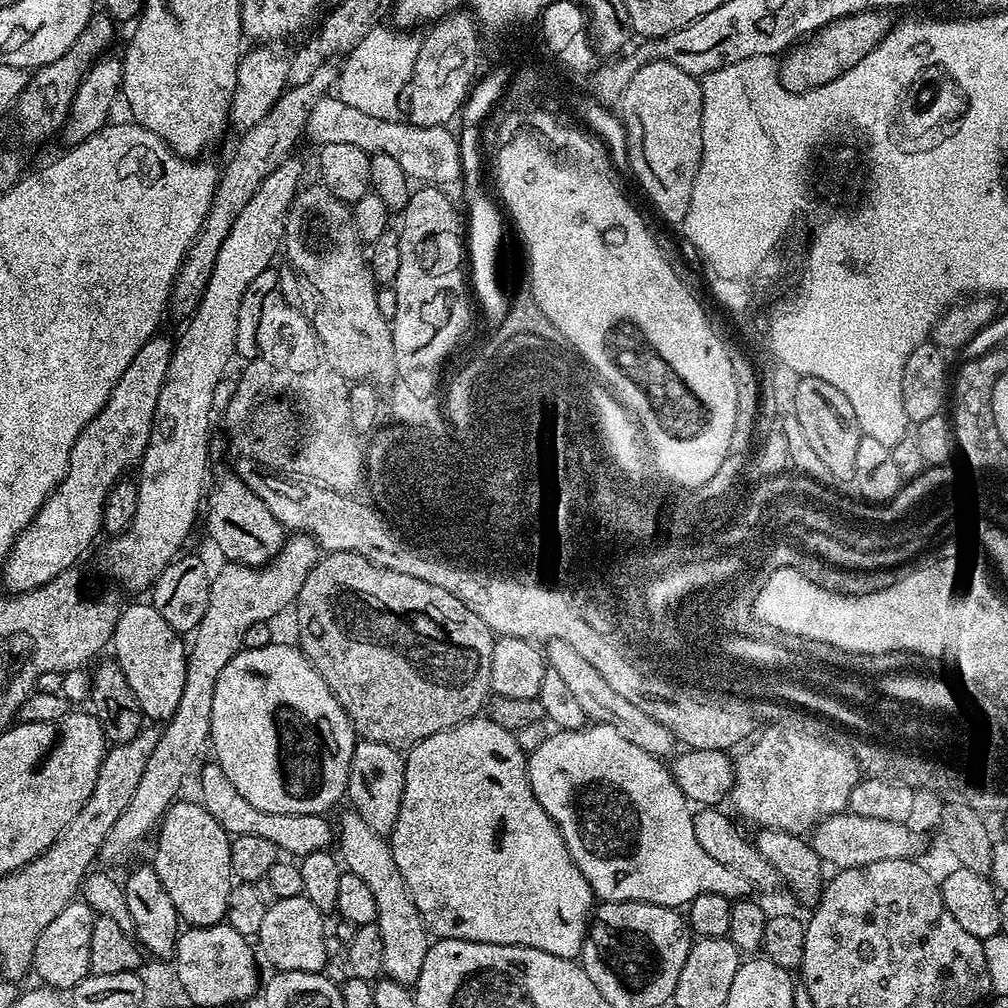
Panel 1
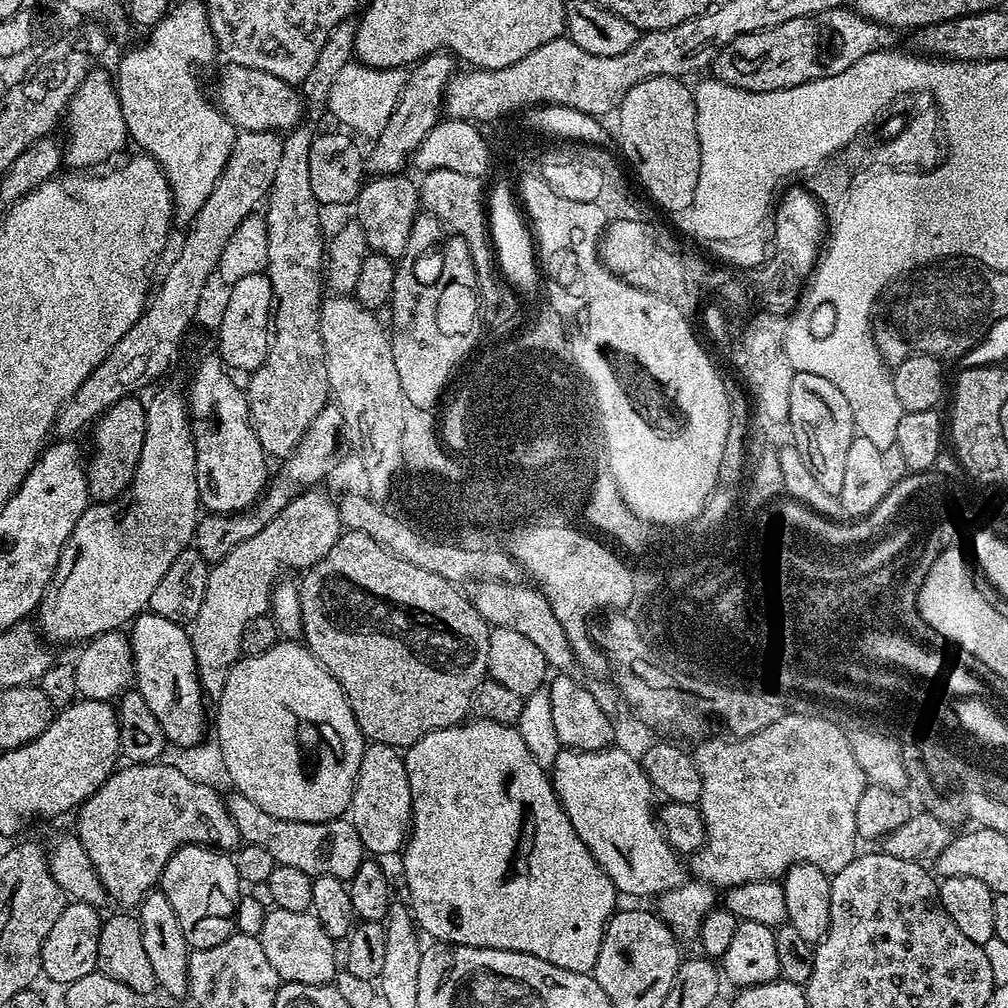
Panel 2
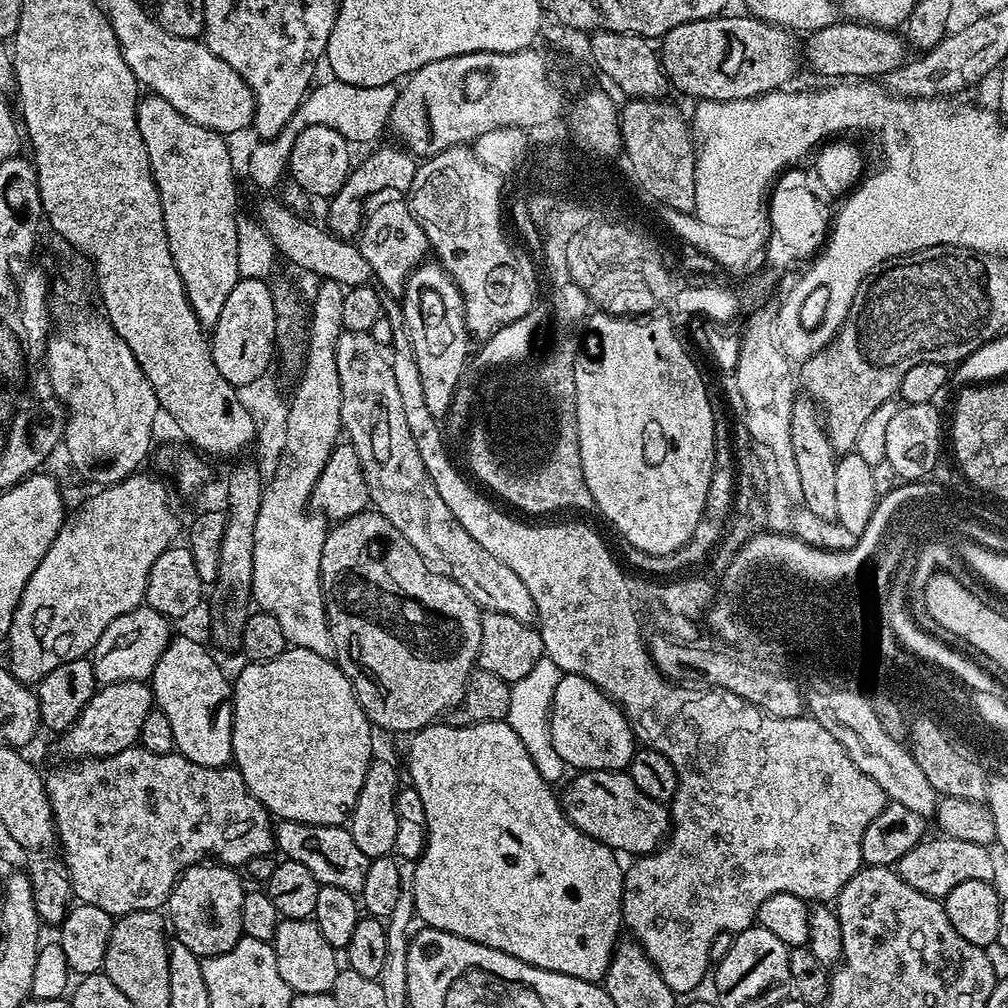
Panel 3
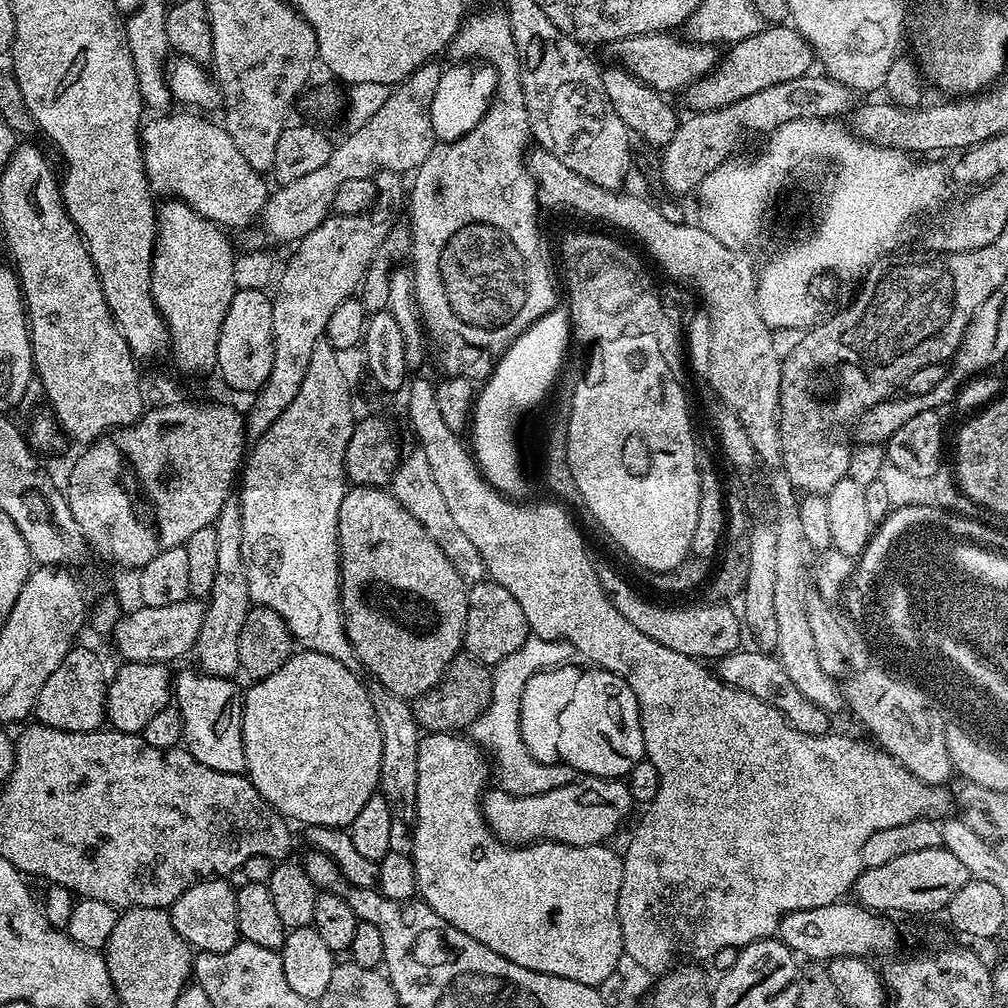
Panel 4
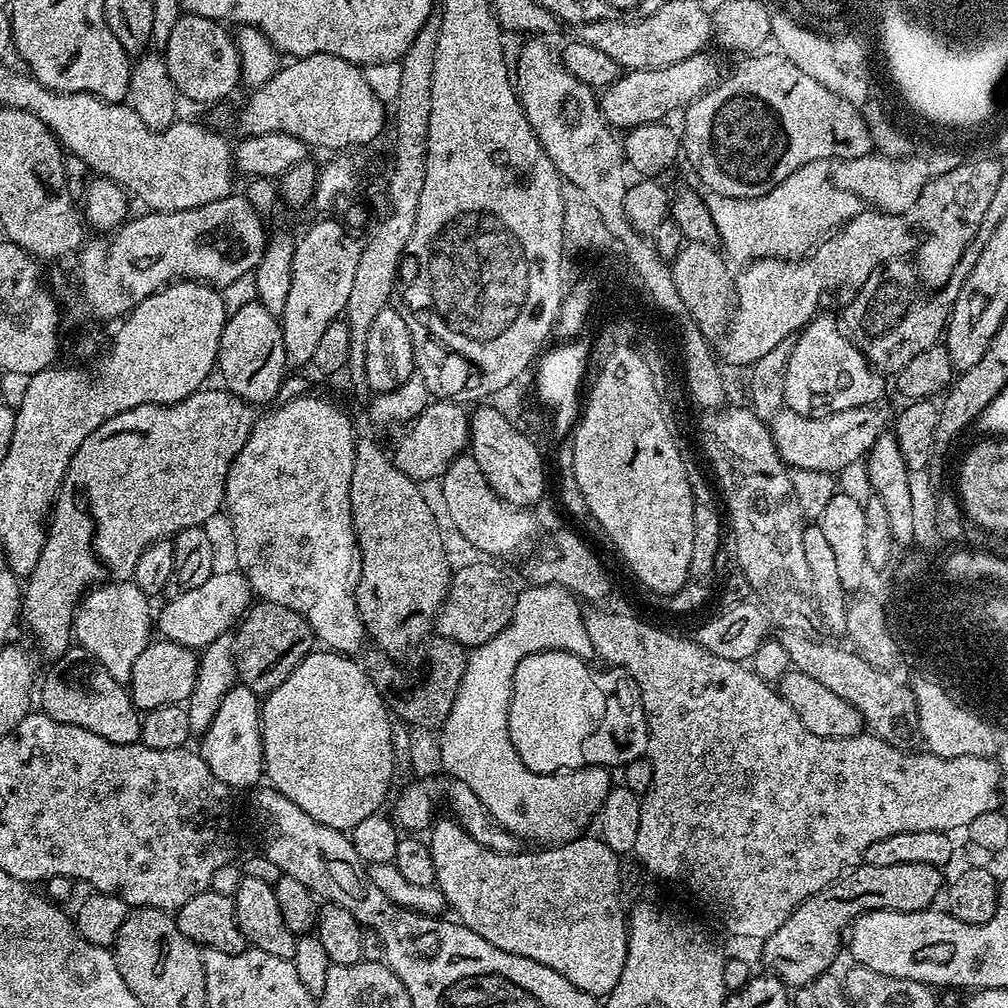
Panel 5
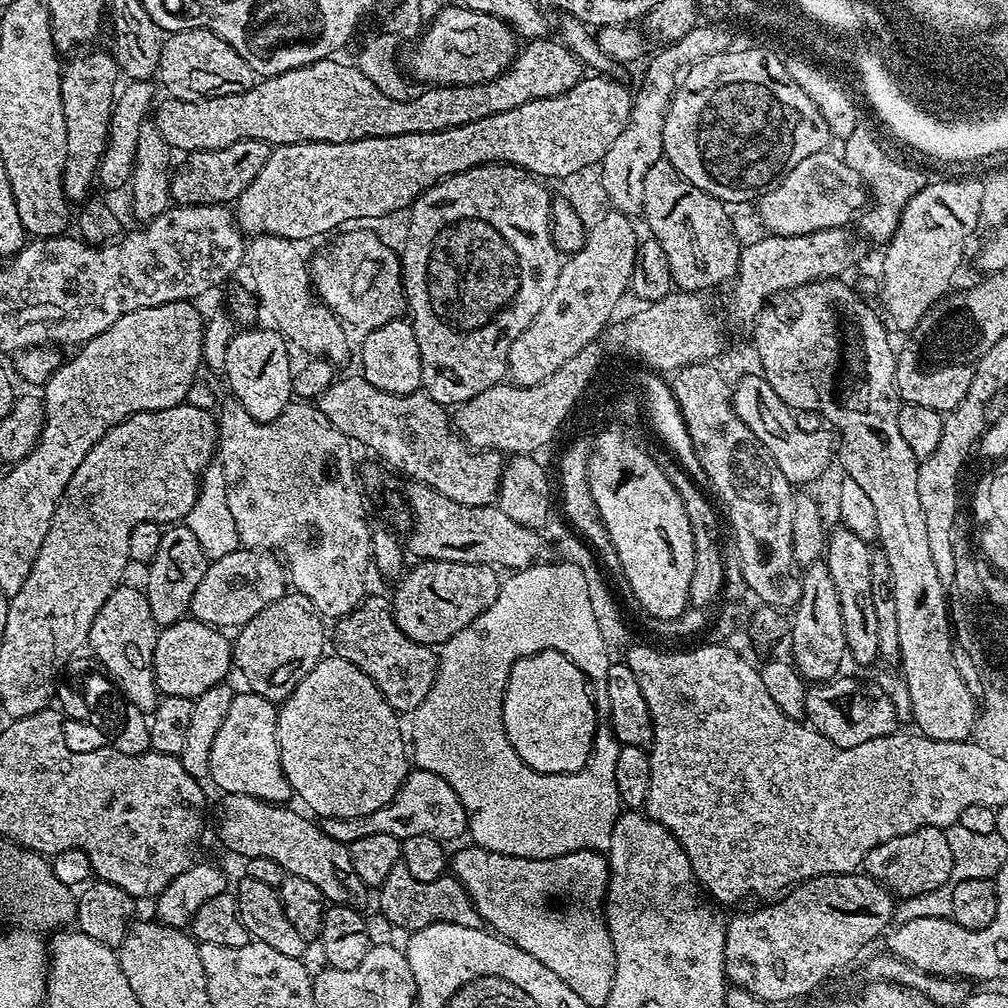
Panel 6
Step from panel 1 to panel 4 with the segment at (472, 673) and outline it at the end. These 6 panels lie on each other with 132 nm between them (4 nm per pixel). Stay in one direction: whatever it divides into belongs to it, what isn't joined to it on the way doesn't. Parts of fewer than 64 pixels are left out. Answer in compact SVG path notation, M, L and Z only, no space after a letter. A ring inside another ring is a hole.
M352 486L345 491L342 506L338 510L338 526L336 527L338 542L340 543L340 609L344 611L344 629L348 641L354 646L356 657L364 664L364 672L373 680L377 680L386 690L405 698L423 696L425 692L436 687L444 679L452 659L464 647L464 631L466 630L466 614L468 613L469 585L454 570L450 558L442 554L438 542L426 534L422 522L410 514L392 496L391 491L384 486Z

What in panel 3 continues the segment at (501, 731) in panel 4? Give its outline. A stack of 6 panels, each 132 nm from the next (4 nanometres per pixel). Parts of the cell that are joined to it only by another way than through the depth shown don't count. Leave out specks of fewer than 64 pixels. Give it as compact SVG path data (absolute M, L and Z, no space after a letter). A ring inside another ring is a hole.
M542 658L526 674L526 678L518 678L518 682L510 685L510 710L508 711L508 725L522 738L522 746L526 746L526 754L538 766L538 774L549 782L563 781L565 779L566 765L564 759L559 756L558 750L554 750L554 742L550 738L550 722L552 721L552 703L554 702L554 690L558 690L558 682L562 673L560 667L547 658Z

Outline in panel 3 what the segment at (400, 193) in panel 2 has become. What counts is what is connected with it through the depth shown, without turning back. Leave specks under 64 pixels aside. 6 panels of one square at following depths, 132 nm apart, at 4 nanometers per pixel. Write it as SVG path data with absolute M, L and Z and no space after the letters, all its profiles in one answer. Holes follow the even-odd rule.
M388 198L380 203L384 202L385 204L378 205L373 212L371 209L365 215L364 224L360 227L358 246L362 250L362 258L370 262L375 283L391 296L400 298L404 295L408 276L417 264L425 263L427 256L424 255L429 255L430 249L426 234L422 226L418 226L407 203L400 198Z

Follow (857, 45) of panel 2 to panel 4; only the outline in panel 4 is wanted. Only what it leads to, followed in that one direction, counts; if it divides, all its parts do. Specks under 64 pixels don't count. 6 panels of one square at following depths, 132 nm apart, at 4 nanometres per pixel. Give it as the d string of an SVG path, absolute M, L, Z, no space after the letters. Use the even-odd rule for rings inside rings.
M668 30L647 32L641 36L631 36L607 45L609 61L615 62L627 72L633 72L644 84L649 84L661 94L679 93L688 85L707 76L718 63L718 52L711 44L698 44L695 40L681 38Z

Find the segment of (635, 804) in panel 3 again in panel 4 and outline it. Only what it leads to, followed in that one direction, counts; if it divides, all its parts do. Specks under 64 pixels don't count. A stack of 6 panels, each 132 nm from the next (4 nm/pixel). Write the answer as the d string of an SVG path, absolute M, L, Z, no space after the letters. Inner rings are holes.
M581 775L569 784L533 796L511 796L499 786L492 787L482 797L483 823L503 844L513 846L539 844L541 840L566 846L604 844L634 809L627 783L620 778Z

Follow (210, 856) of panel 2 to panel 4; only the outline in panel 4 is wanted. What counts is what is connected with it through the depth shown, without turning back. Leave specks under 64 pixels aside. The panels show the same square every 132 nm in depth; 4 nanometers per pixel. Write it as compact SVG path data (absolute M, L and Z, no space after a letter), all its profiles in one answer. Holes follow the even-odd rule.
M227 879L199 880L172 903L170 915L174 922L174 930L178 930L178 934L182 934L184 941L197 953L225 952L240 940L236 917L236 890Z

